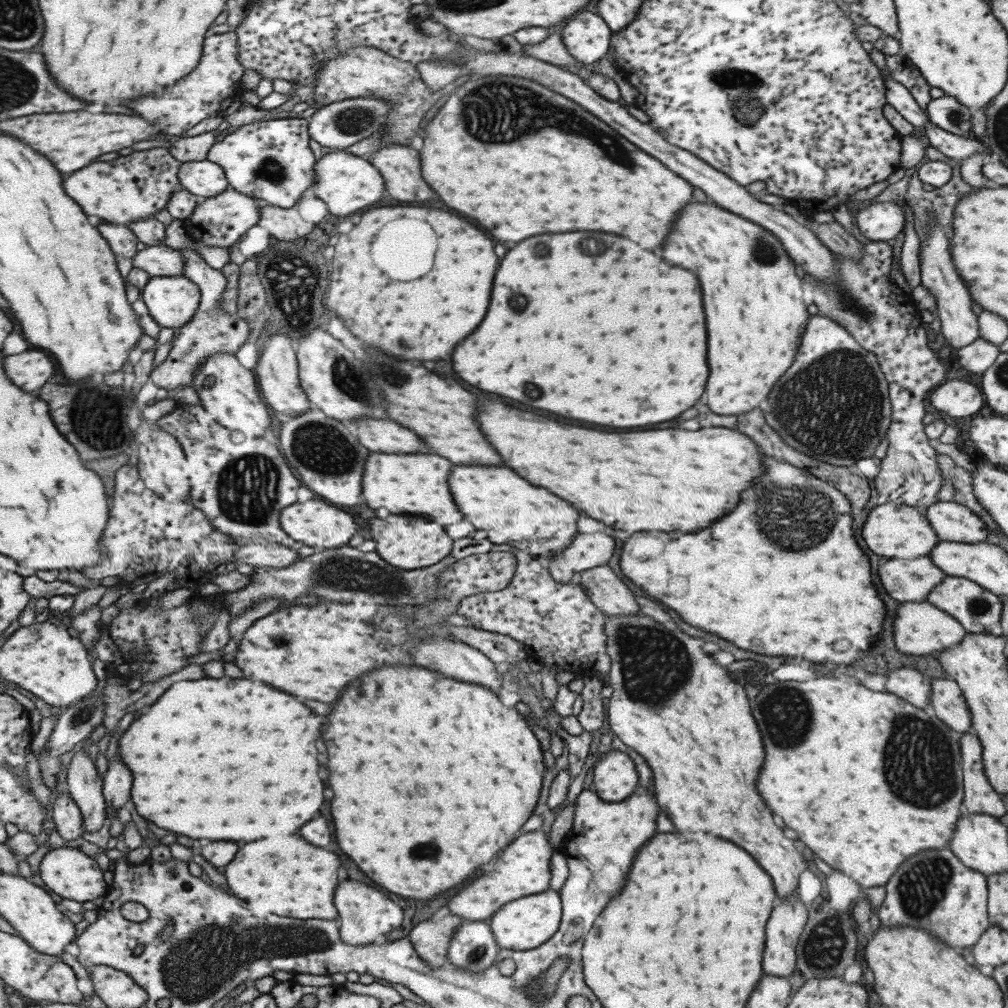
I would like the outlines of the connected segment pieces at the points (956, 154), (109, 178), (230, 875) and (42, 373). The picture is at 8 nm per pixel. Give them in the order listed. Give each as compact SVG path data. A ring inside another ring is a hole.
M930 123L924 124L923 131L929 146L959 162L975 153L987 152L985 141L979 141L971 134L957 136Z
M168 148L133 151L111 162L95 162L89 168L81 168L81 172L75 172L65 180L65 188L85 212L103 218L103 222L128 225L153 217L155 212L167 208L173 194L184 189L180 181L182 166L183 162L177 160Z
M301 836L265 838L251 842L239 850L225 874L231 890L249 904L261 906L265 912L279 916L309 919L336 919L333 888L337 886L339 860L333 852L317 848Z
M23 352L19 356L9 356L5 360L9 368L9 378L15 384L21 384L25 392L43 392L43 386L55 374L55 364L45 352Z

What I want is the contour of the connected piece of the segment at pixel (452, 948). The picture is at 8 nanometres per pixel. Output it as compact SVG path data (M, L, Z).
M461 921L450 936L446 960L465 972L479 972L491 966L498 947L485 921Z

